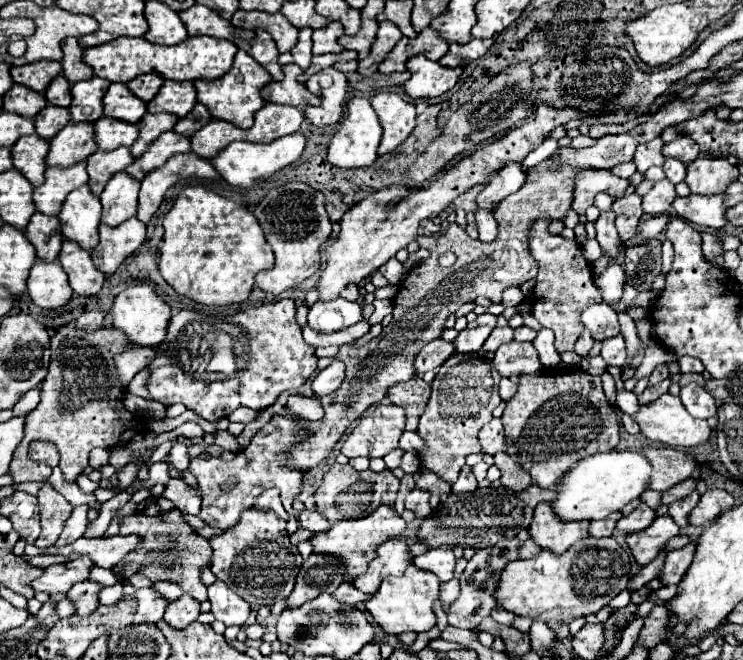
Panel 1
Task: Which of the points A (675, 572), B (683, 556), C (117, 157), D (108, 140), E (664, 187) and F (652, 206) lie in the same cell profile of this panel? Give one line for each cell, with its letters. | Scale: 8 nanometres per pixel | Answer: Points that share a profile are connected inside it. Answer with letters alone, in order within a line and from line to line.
A B
C
D
E F

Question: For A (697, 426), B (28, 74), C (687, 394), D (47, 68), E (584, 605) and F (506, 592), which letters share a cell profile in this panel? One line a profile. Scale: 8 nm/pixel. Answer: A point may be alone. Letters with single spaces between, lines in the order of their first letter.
A
B D
C
E F

